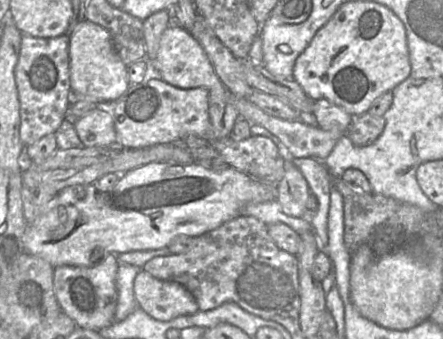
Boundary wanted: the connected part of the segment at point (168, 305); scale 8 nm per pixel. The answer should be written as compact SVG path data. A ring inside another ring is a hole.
M143 270L135 277L134 295L141 309L160 321L199 311L196 299L183 285L157 279Z

